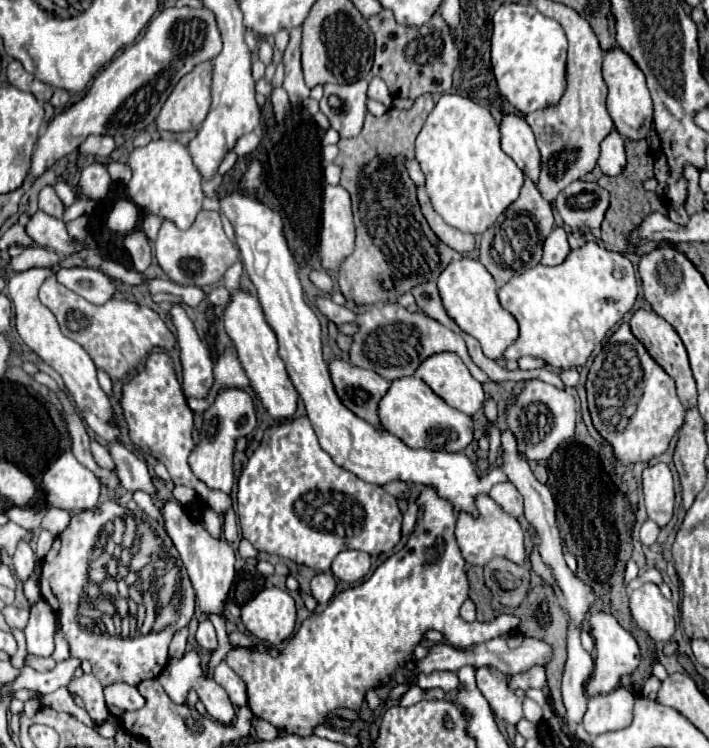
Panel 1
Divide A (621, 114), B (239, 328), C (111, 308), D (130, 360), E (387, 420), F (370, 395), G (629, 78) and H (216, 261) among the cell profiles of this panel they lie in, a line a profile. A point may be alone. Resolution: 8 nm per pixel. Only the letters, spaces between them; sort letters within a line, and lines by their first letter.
A G
B
C D
E
F
H

